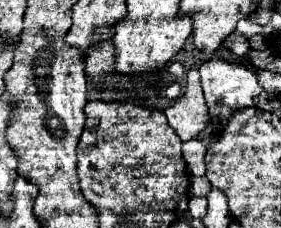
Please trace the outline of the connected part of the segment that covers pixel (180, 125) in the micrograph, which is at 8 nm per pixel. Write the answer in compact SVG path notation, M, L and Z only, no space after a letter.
M192 66L186 72L186 90L180 100L176 100L172 106L164 110L168 124L176 130L176 134L182 140L198 138L200 130L206 126L210 120L206 102L200 90L200 78L198 78L198 68Z

